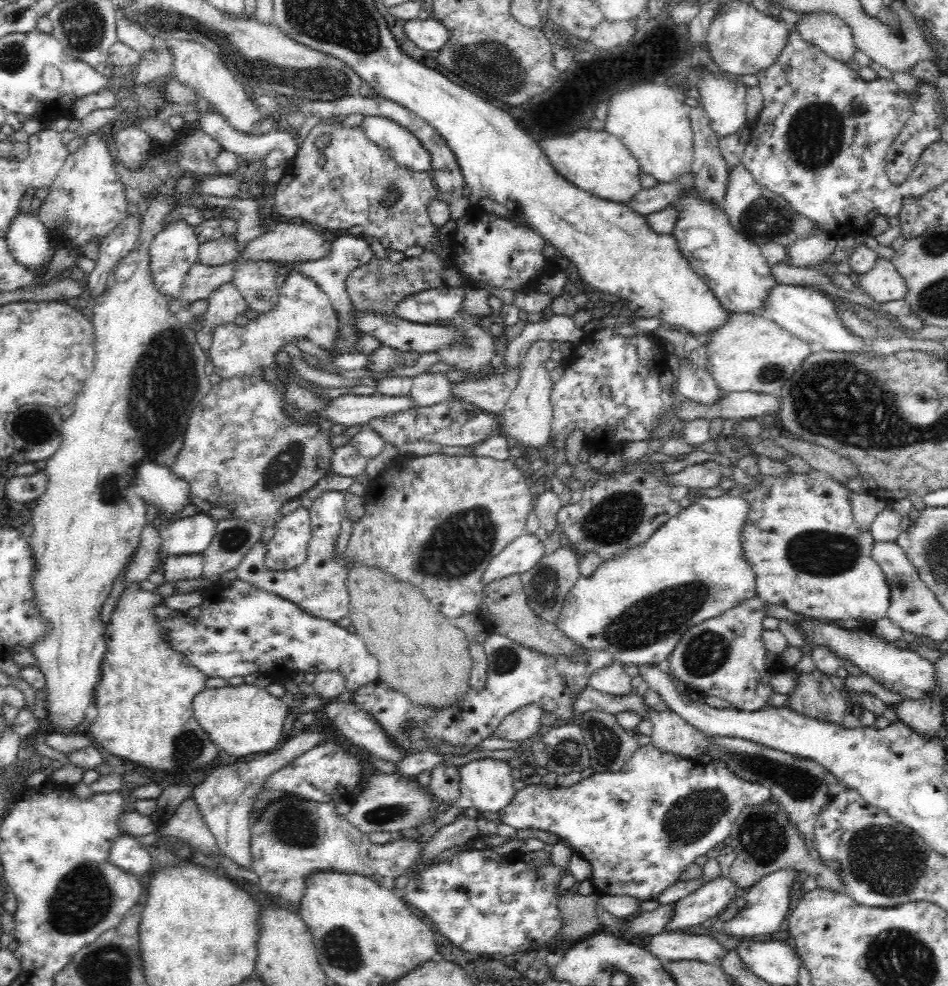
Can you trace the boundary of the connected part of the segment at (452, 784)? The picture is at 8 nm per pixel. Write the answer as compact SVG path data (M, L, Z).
M446 761L438 763L431 770L430 781L427 786L429 790L437 797L440 797L447 806L451 806L461 794L459 791L457 766L446 763Z

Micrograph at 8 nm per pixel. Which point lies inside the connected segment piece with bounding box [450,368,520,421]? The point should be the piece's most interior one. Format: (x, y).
(490, 395)

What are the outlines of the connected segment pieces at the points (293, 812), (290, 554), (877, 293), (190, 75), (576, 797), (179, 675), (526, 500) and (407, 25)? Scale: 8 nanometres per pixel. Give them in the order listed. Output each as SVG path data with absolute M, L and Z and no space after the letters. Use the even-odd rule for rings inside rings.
M284 795L268 801L257 816L258 818L252 819L250 825L250 867L247 869L258 876L260 888L264 892L281 896L288 907L292 902L299 903L305 880L312 873L338 871L367 877L380 874L383 878L396 878L416 862L416 858L420 858L419 850L423 845L422 841L404 840L398 836L384 845L372 844L367 834L352 826L345 814L338 811L338 805L334 801L314 801L308 797Z
M302 506L282 516L275 526L272 538L265 543L264 565L271 570L289 570L304 564L308 558L308 542L310 540L312 540L310 511Z
M885 252L878 254L869 271L854 279L855 287L878 304L900 300L905 293L904 281Z
M181 40L177 43L170 43L169 57L172 65L170 72L174 73L174 78L180 84L200 92L207 107L228 119L228 123L239 132L260 136L280 127L272 116L262 116L258 112L258 108L251 104L252 97L246 94L243 86L234 80L218 57L203 44L200 44L200 41Z
M648 743L644 746L639 746L632 755L632 758L624 764L622 770L618 772L597 772L590 776L582 777L581 780L571 786L562 785L546 785L544 783L525 785L521 790L515 791L512 800L504 805L504 808L498 810L498 818L502 824L512 826L514 830L540 830L540 832L550 832L556 834L560 839L564 838L573 848L575 854L578 854L582 859L590 863L592 867L592 876L587 885L587 888L596 891L602 895L630 895L638 899L647 899L655 897L664 889L674 886L677 878L686 870L687 866L694 863L696 858L707 856L712 848L718 846L730 836L733 822L742 814L745 808L752 805L769 803L772 801L771 790L766 785L760 784L758 781L752 782L744 780L733 774L728 763L724 759L714 759L706 764L701 764L693 759L678 756L678 754L667 753Z
M130 581L130 584L127 584L126 589L120 594L120 598L118 598L118 603L112 614L112 619L104 631L104 641L106 641L108 646L106 652L104 652L104 660L100 662L100 676L97 678L92 694L93 705L94 708L96 708L96 714L98 716L90 722L86 735L94 740L95 745L101 746L104 750L110 752L110 754L126 758L126 766L133 767L138 764L155 769L166 770L166 772L174 772L174 774L188 774L190 770L198 768L200 764L212 762L212 758L218 754L217 746L212 744L209 736L202 731L202 728L198 725L191 705L192 697L205 687L207 676L199 668L196 668L196 665L192 665L186 657L173 648L172 638L169 638L168 635L166 635L165 629L159 624L159 620L156 619L155 612L153 611L157 607L165 606L165 598L156 592L152 593L142 590L140 583L140 581Z
M434 453L412 458L402 468L406 472L398 468L380 478L380 498L372 498L372 492L365 493L366 514L352 522L345 567L354 561L364 562L384 568L400 581L412 582L446 619L478 612L484 596L484 585L480 584L483 570L500 551L526 532L526 522L536 500L529 480L511 458L494 460L486 456Z
M430 16L426 20L416 17L404 21L402 28L404 36L424 52L437 51L448 40L448 31Z

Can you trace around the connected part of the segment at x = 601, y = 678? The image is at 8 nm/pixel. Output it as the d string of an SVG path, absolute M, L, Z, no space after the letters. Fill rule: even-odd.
M619 662L604 666L590 675L588 685L598 692L612 696L626 696L631 693L630 678Z

